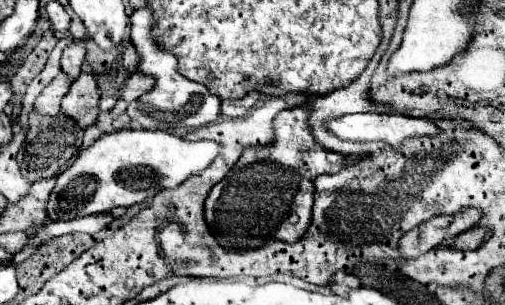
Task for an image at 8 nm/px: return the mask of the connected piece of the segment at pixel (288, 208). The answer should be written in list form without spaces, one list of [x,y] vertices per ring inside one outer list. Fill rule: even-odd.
[[[294,107],[274,119],[274,143],[242,153],[232,171],[210,189],[204,217],[210,233],[226,251],[258,249],[274,241],[296,243],[312,221],[314,179],[322,173],[338,173],[350,159],[324,151],[306,129],[308,109]]]

